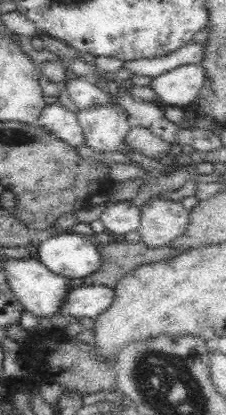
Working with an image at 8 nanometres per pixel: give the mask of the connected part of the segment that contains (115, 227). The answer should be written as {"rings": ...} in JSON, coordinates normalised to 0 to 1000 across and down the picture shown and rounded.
{"rings":[[[540,484],[473,494],[447,518],[465,559],[513,564],[531,576],[566,559],[611,554],[619,547],[624,504],[580,492],[575,484]]]}

